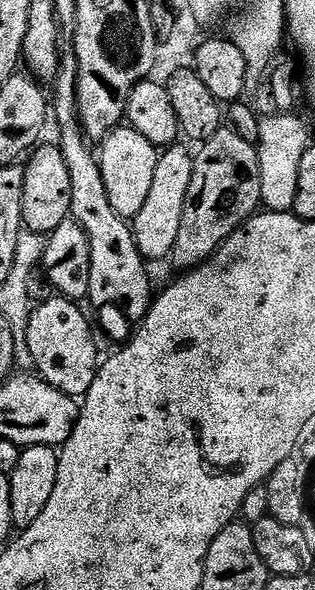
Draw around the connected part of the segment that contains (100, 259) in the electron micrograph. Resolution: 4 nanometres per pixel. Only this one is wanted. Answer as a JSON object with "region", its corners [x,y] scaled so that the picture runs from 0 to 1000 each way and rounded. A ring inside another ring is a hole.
{"region":[[[203,85],[190,90],[184,125],[159,142],[159,190],[171,203],[178,197],[178,217],[190,222],[184,247],[197,254],[197,268],[210,268],[210,283],[222,288],[225,371],[238,373],[248,383],[260,383],[286,410],[279,508],[305,515],[359,515],[381,522],[400,541],[454,544],[483,524],[489,480],[470,468],[460,437],[438,424],[416,378],[362,363],[362,349],[349,349],[349,336],[337,336],[337,308],[324,308],[308,259],[254,214],[248,105],[238,86]]]}

